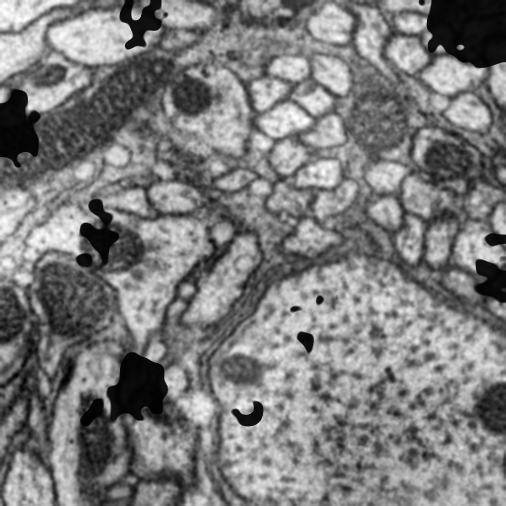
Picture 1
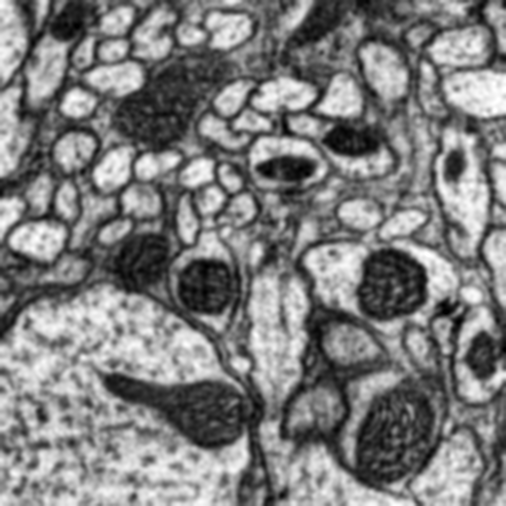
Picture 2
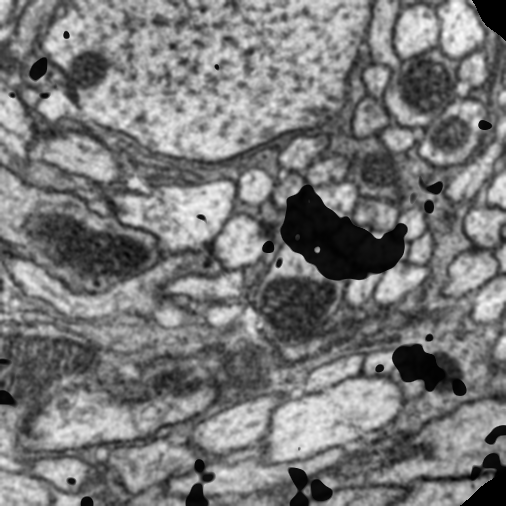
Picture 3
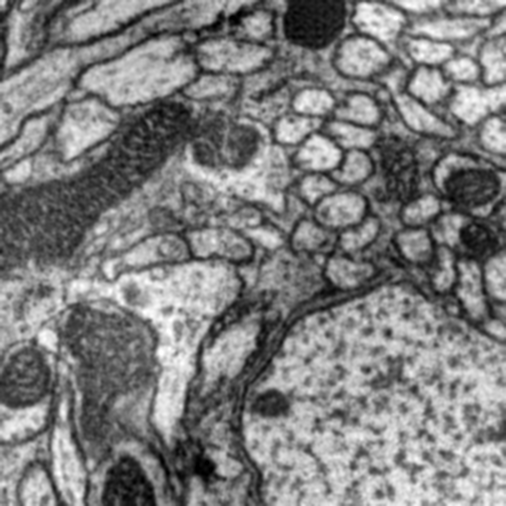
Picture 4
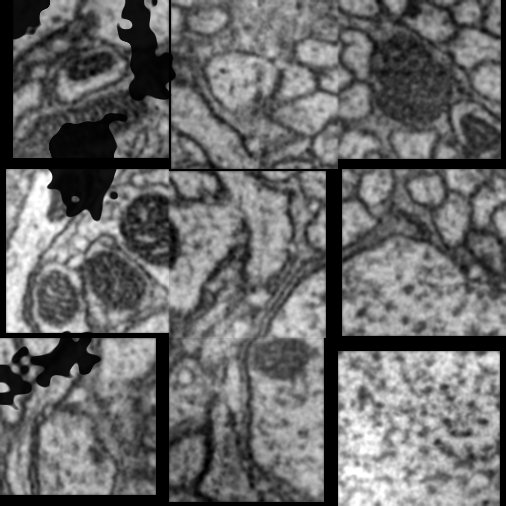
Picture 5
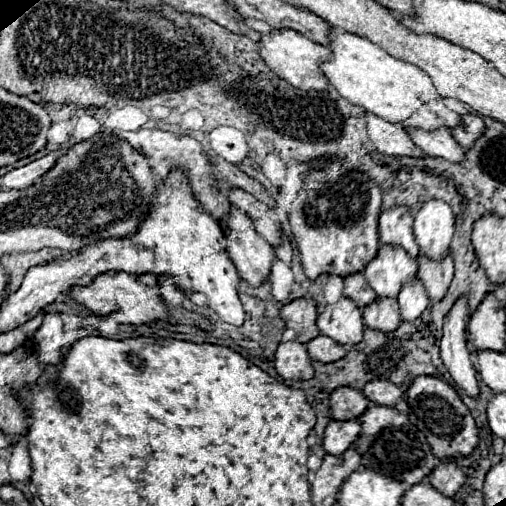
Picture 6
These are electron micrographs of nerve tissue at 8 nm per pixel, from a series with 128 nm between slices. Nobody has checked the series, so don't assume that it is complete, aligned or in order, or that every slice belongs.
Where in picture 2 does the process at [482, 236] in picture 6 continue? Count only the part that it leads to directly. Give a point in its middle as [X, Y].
[226, 30]

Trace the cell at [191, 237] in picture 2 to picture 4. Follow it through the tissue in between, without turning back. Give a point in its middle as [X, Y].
[354, 240]

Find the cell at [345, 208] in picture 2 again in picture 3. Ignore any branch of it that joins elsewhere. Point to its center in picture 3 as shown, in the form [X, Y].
[243, 240]

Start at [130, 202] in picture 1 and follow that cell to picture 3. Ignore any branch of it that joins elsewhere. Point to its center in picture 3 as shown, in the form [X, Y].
[141, 294]

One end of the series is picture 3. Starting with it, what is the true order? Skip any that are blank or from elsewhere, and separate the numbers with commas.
3, 6, 4, 1, 5, 2

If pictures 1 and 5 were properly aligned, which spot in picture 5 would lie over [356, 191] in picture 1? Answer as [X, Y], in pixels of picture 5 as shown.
[407, 178]

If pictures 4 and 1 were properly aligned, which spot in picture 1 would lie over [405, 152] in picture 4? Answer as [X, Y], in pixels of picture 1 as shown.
[391, 126]

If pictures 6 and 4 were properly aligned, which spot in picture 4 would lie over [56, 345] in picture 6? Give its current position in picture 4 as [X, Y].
[225, 461]

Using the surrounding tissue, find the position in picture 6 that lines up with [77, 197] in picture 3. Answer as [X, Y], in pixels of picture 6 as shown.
[92, 249]

